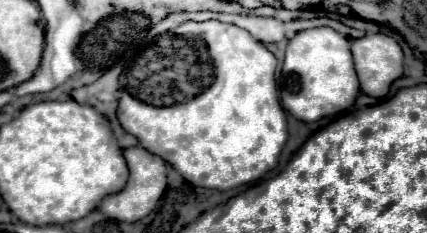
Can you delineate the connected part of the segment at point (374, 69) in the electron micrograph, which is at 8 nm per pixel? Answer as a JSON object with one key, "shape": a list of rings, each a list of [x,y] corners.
{"shape":[[[384,33],[366,35],[352,41],[354,67],[358,67],[360,91],[382,99],[388,95],[392,81],[402,77],[402,49]]]}

